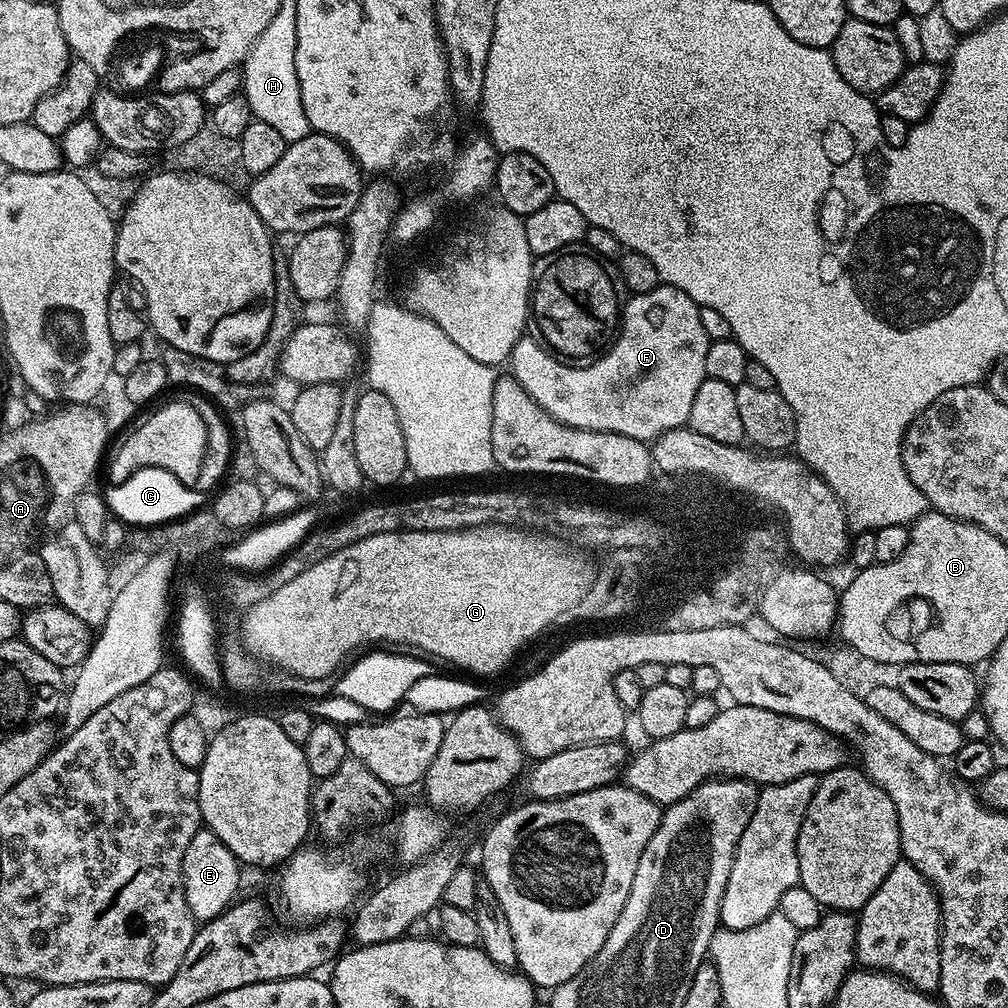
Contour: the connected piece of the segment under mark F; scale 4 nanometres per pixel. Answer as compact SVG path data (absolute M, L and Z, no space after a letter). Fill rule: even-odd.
M662 282L654 290L646 290L646 294L632 294L623 301L614 343L591 362L581 363L584 364L581 368L571 368L568 365L571 363L546 350L539 339L521 338L512 348L510 375L520 383L527 396L542 406L542 410L566 426L626 434L626 438L651 442L666 430L687 425L690 406L694 406L694 394L698 394L698 386L706 379L706 350L710 341L702 326L700 310L700 305L692 301L690 294Z

